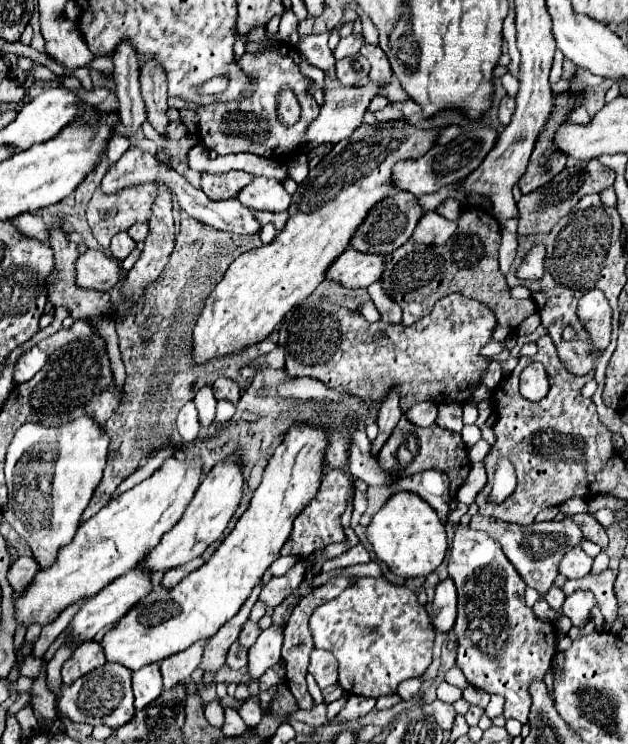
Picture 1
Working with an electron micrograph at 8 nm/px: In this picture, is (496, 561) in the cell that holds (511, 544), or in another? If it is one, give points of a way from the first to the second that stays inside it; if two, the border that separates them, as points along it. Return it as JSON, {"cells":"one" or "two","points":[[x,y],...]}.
{"cells":"two","points":[[469,527],[473,530],[486,532],[501,545],[507,560],[516,568],[519,576],[522,577],[527,586]]}

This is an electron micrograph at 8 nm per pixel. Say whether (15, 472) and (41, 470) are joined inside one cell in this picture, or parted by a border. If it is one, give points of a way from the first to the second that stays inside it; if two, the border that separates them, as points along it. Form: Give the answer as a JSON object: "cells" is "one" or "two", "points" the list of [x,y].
{"cells":"one","points":[[28,469]]}

